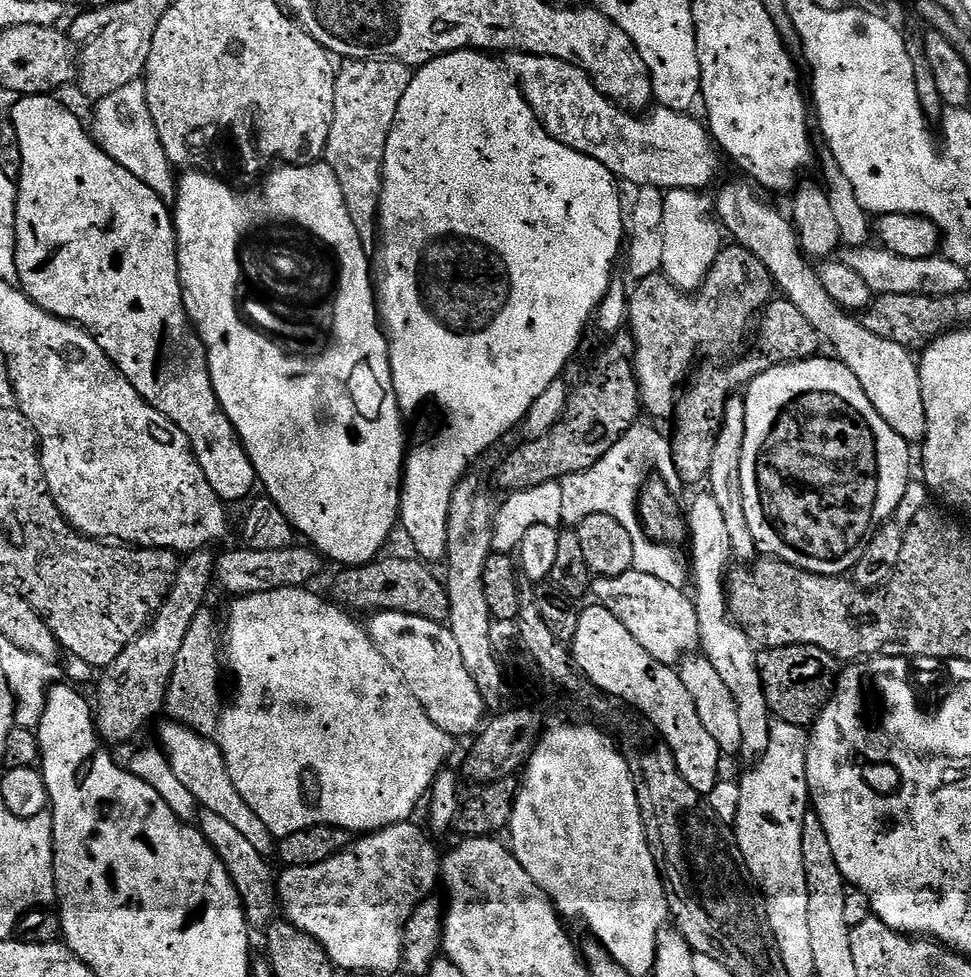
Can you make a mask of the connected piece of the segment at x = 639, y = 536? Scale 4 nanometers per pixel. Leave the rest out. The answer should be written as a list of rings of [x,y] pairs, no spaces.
[[[638,422],[626,433],[621,440],[614,442],[610,450],[598,461],[590,470],[579,472],[573,476],[567,476],[559,481],[562,486],[562,521],[565,525],[575,526],[581,524],[587,516],[609,516],[614,518],[630,534],[632,544],[636,548],[634,554],[635,571],[642,574],[654,574],[661,582],[666,582],[666,586],[684,588],[690,580],[690,568],[675,556],[671,547],[657,544],[651,540],[640,522],[638,511],[638,493],[642,487],[640,480],[640,467],[644,464],[644,459],[648,456],[648,447],[656,444],[660,436],[652,428],[647,428],[644,422]]]

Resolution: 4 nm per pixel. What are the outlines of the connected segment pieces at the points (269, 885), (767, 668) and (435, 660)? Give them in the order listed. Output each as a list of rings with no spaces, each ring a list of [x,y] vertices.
[[[202,808],[196,820],[204,837],[222,858],[223,865],[226,866],[227,872],[238,890],[249,929],[253,933],[263,933],[270,927],[278,912],[278,888],[274,872],[272,876],[272,872],[267,865],[267,859],[258,854],[258,850],[230,822],[225,821],[218,814]]]
[[[795,644],[765,648],[757,655],[756,665],[762,678],[769,713],[782,722],[807,729],[836,691],[838,661],[836,657],[826,654],[826,650],[818,650],[818,646]]]
[[[378,612],[369,620],[372,621],[367,621],[366,624],[368,637],[374,642],[382,658],[386,658],[386,662],[390,662],[390,666],[404,680],[404,685],[414,694],[414,698],[418,698],[430,722],[434,722],[434,726],[453,738],[471,737],[485,723],[486,705],[476,679],[470,674],[470,670],[466,670],[466,662],[462,662],[462,654],[458,651],[458,642],[454,642],[452,631],[444,624],[401,612]]]

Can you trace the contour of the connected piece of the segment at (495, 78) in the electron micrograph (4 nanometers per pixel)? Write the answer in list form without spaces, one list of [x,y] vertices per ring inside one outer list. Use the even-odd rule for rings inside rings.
[[[465,50],[462,52],[447,52],[445,56],[434,58],[428,64],[419,65],[412,72],[412,81],[410,86],[406,86],[406,94],[402,94],[400,105],[396,111],[394,118],[394,126],[388,135],[386,142],[386,154],[384,155],[384,181],[382,182],[382,190],[380,191],[380,214],[378,217],[378,228],[382,233],[382,244],[384,240],[384,277],[378,280],[378,311],[386,329],[388,337],[388,357],[390,358],[390,370],[392,371],[392,381],[394,382],[394,390],[396,397],[400,403],[401,413],[416,412],[419,408],[424,408],[420,412],[420,424],[424,428],[428,428],[424,432],[424,441],[421,444],[411,445],[410,451],[407,453],[404,461],[404,479],[400,489],[400,519],[399,527],[404,528],[410,537],[414,540],[414,546],[417,547],[417,557],[425,562],[433,562],[432,560],[443,561],[448,555],[448,515],[450,514],[450,502],[452,501],[452,491],[464,479],[468,468],[487,448],[492,448],[512,427],[519,425],[524,417],[528,415],[530,406],[534,406],[536,401],[550,385],[557,383],[561,379],[560,371],[568,364],[568,359],[576,352],[576,347],[580,344],[580,339],[584,336],[584,327],[587,326],[588,320],[593,319],[594,313],[600,307],[604,297],[608,294],[608,289],[612,287],[614,273],[612,267],[616,264],[616,255],[621,255],[622,245],[626,240],[626,208],[620,205],[620,192],[618,189],[618,181],[610,170],[606,170],[606,166],[602,166],[602,162],[598,162],[594,158],[590,158],[586,154],[578,154],[574,150],[570,150],[570,146],[566,146],[562,142],[558,142],[550,135],[542,126],[542,122],[534,114],[532,107],[526,102],[526,98],[521,94],[520,88],[516,85],[516,79],[508,73],[508,69],[495,55],[482,52],[479,50]]]

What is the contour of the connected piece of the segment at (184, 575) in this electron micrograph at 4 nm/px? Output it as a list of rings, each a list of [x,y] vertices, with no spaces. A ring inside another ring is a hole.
[[[211,547],[199,548],[197,552],[189,552],[183,557],[179,571],[176,572],[176,581],[168,591],[168,597],[148,621],[148,627],[141,632],[139,638],[130,642],[109,668],[99,673],[100,685],[96,688],[94,696],[94,715],[96,717],[96,730],[100,733],[105,745],[124,744],[132,740],[159,712],[165,707],[168,698],[168,687],[172,684],[172,675],[178,662],[178,654],[182,654],[182,646],[186,642],[186,634],[190,634],[190,626],[199,612],[205,611],[208,600],[208,591],[214,588],[217,557],[212,554]]]

